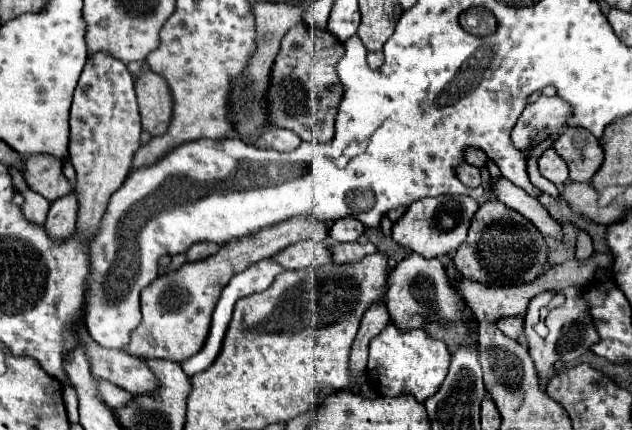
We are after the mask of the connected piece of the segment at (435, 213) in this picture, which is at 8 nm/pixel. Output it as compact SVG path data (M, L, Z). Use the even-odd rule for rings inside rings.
M434 196L434 198L422 198L414 202L404 216L394 224L392 238L398 242L404 250L416 252L424 258L442 258L458 250L458 246L466 240L470 218L478 210L478 202L470 196Z

